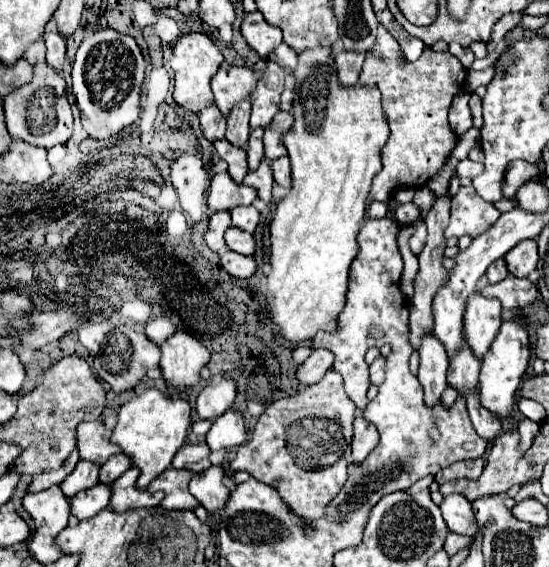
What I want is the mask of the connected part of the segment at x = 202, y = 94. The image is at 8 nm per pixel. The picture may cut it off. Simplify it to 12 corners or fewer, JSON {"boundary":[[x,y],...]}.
{"boundary":[[205,33],[173,45],[175,101],[197,113],[213,101],[223,55]]}

